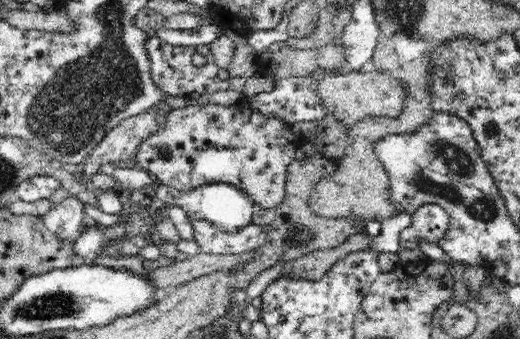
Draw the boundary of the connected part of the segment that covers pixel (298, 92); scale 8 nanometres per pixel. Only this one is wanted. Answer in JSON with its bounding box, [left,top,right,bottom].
[249,77,327,124]

